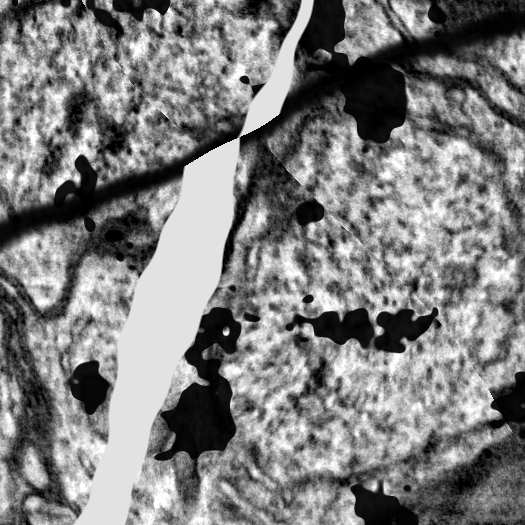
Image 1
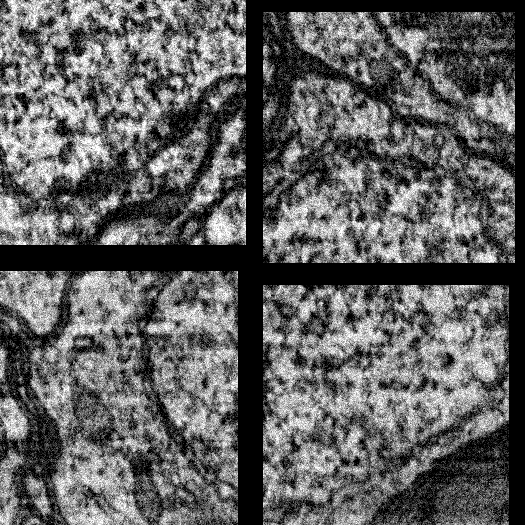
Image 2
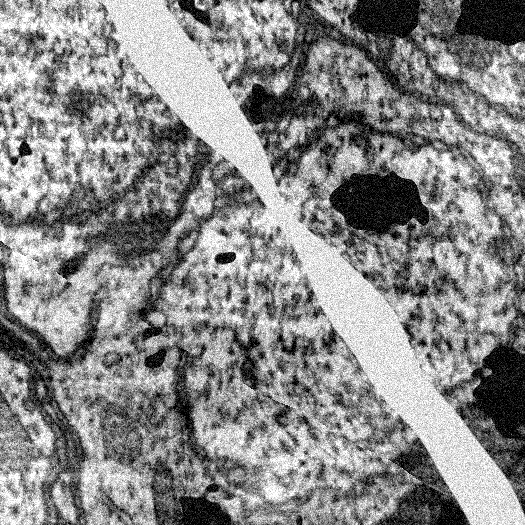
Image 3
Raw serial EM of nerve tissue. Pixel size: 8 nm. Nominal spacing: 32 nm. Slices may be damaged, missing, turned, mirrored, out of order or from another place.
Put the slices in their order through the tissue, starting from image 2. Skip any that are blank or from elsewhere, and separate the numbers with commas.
2, 3, 1

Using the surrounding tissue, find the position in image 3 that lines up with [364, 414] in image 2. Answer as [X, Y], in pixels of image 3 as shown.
[345, 394]

